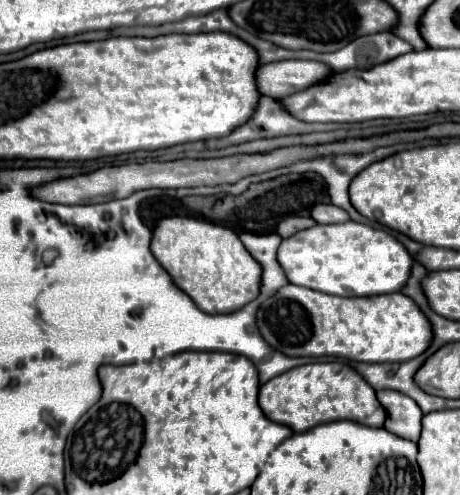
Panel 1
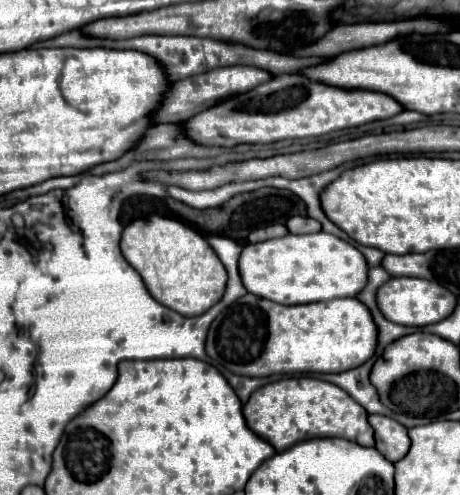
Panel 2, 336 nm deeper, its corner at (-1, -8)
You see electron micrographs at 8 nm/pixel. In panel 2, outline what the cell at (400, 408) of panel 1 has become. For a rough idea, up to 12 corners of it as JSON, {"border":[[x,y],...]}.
{"border":[[380,414],[368,416],[376,450],[390,462],[410,448],[408,430]]}

